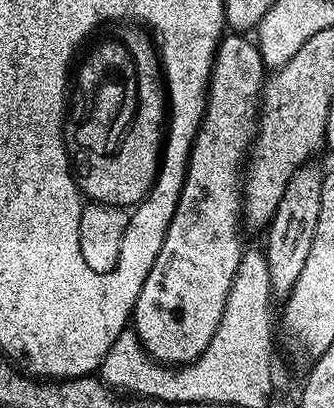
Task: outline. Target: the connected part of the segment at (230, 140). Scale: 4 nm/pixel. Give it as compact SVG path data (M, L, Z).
M232 31L220 38L212 64L208 102L190 151L184 189L180 193L174 219L170 219L166 239L162 239L158 259L154 259L154 267L150 267L150 275L146 275L146 283L142 283L142 291L138 291L138 299L132 309L130 325L140 340L140 346L161 365L179 367L195 361L202 351L206 351L210 339L214 339L214 331L218 331L228 292L240 266L240 255L246 248L245 242L240 242L242 166L254 144L265 80L266 66L251 36Z

